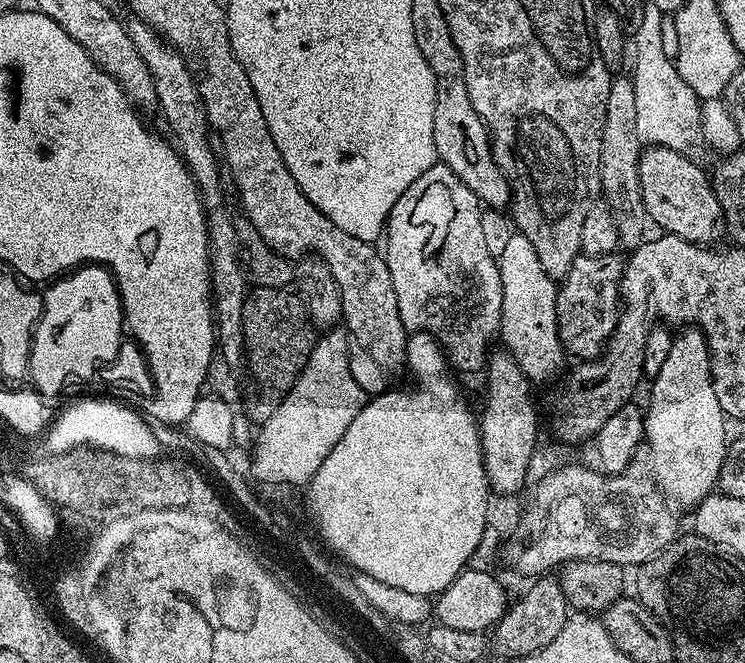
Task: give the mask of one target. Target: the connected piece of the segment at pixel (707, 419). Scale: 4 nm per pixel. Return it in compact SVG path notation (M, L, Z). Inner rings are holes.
M694 326L685 327L681 332L684 333L680 337L677 335L672 341L660 376L651 381L652 397L648 400L648 410L646 408L643 413L643 439L646 441L646 446L648 442L648 460L652 463L650 476L656 488L673 505L681 504L682 507L692 510L707 496L713 495L716 488L716 478L718 470L722 468L726 447L726 435L724 436L726 417L712 389L708 344L703 333Z

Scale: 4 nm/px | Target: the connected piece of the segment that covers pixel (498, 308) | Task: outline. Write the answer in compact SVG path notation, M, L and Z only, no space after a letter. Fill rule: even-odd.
M437 162L433 168L426 170L426 174L422 174L422 178L418 178L416 186L408 190L407 195L400 200L400 204L396 205L396 211L392 212L392 222L389 225L391 235L386 249L386 263L388 265L392 289L394 290L394 298L398 306L400 321L403 322L409 333L425 332L427 336L431 336L439 344L441 352L444 353L445 361L449 365L452 363L460 372L478 371L479 373L485 367L486 361L490 356L488 343L494 340L494 337L500 331L500 315L502 314L502 278L500 277L500 266L493 249L491 252L488 249L487 242L484 241L484 224L480 221L480 211L482 211L482 205L477 200L476 195L445 164Z

